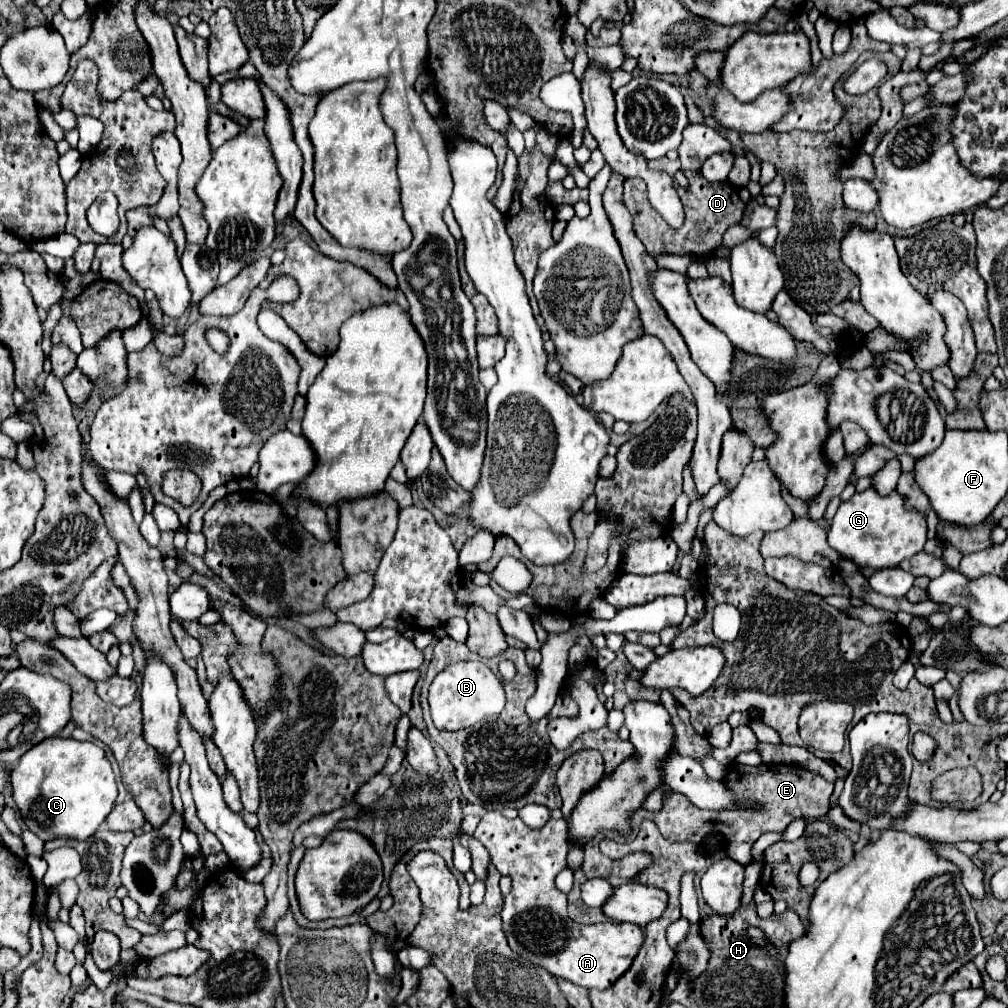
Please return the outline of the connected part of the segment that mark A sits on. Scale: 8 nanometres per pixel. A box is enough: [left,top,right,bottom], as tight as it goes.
[474,811,644,989]

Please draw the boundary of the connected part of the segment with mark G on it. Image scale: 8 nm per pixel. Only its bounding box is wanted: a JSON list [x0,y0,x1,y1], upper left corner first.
[828,487,928,569]

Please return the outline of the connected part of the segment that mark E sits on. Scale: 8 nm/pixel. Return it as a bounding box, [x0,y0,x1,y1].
[650,765,834,865]

